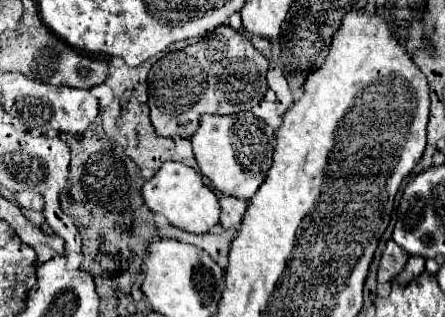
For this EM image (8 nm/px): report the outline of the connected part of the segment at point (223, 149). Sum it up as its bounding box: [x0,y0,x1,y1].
[190,113,274,201]

